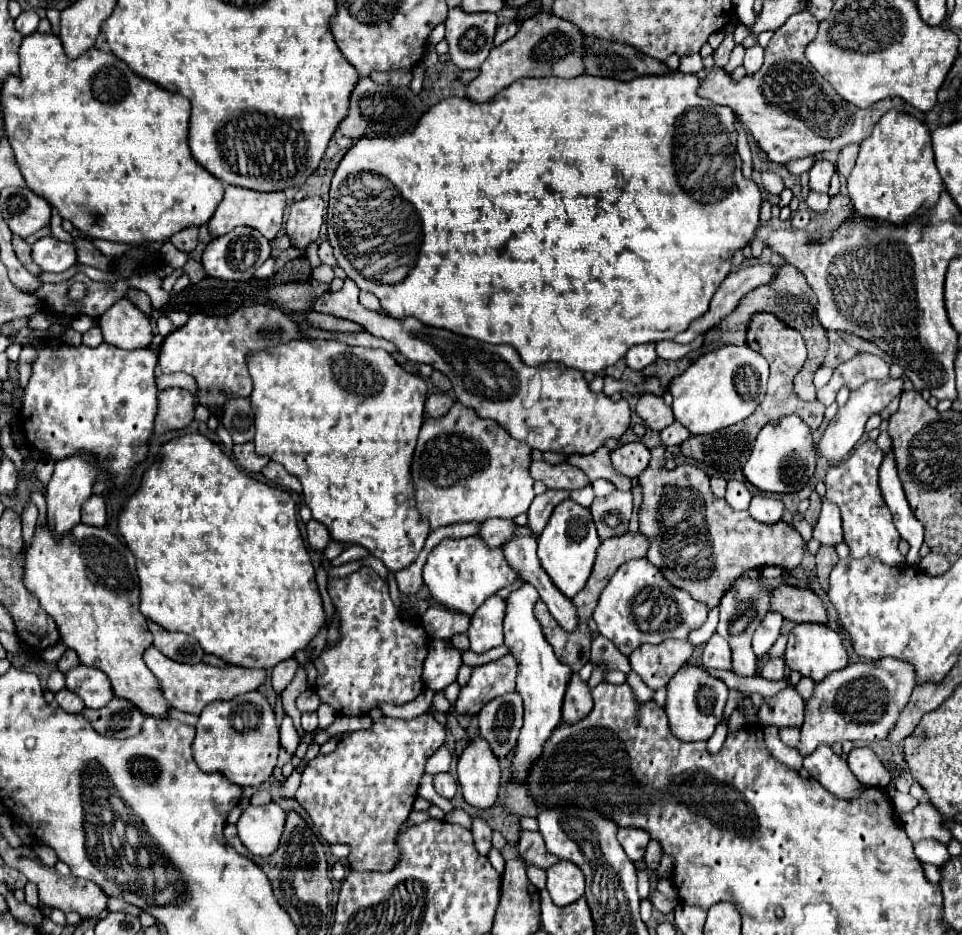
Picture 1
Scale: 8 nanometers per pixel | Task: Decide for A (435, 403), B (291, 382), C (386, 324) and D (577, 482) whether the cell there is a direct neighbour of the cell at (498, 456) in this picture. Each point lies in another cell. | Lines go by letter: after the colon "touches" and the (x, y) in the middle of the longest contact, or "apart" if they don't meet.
A: touches (442, 415)
B: touches (411, 480)
C: touches (496, 422)
D: touches (529, 472)

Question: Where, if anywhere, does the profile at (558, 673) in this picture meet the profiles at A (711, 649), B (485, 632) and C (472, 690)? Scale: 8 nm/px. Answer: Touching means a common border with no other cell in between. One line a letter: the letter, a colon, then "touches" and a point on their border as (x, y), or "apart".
A: apart
B: touches (502, 621)
C: touches (516, 669)

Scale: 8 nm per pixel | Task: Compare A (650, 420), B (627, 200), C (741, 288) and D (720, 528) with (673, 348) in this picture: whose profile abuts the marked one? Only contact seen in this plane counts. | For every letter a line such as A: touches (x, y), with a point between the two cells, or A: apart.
A: apart
B: touches (664, 339)
C: touches (688, 342)
D: apart

